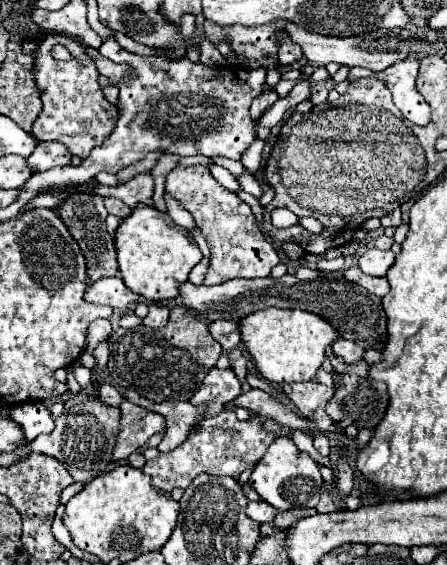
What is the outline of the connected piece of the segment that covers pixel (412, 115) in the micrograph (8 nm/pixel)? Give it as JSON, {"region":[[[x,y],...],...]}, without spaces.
{"region":[[[412,54],[410,58],[400,60],[382,72],[372,72],[366,68],[352,68],[350,80],[354,82],[362,76],[374,76],[374,78],[382,80],[388,86],[388,90],[392,92],[393,102],[402,112],[402,116],[406,120],[410,120],[412,124],[426,126],[430,122],[430,106],[426,104],[426,100],[418,94],[418,90],[414,86],[418,68],[420,68],[420,58],[416,54]]]}

